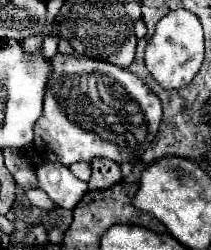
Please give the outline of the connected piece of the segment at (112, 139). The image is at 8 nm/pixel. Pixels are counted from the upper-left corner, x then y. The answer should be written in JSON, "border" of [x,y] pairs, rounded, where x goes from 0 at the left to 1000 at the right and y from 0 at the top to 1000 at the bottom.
{"border":[[[270,212],[251,236],[251,292],[223,324],[223,356],[213,356],[213,428],[204,428],[204,460],[194,476],[175,476],[166,492],[166,588],[175,572],[204,572],[185,588],[213,588],[194,596],[185,612],[232,636],[232,644],[280,644],[299,660],[336,660],[336,652],[365,652],[365,644],[431,644],[431,636],[526,636],[545,652],[592,652],[592,644],[659,644],[668,620],[687,612],[687,596],[706,588],[706,572],[735,556],[744,540],[744,516],[754,516],[754,492],[763,492],[763,404],[744,396],[744,380],[725,380],[706,364],[706,348],[649,308],[630,300],[611,276],[573,276],[555,260],[517,260],[498,244],[460,244],[460,236],[422,236],[422,228],[393,228],[393,220],[299,220],[299,212]]]}

